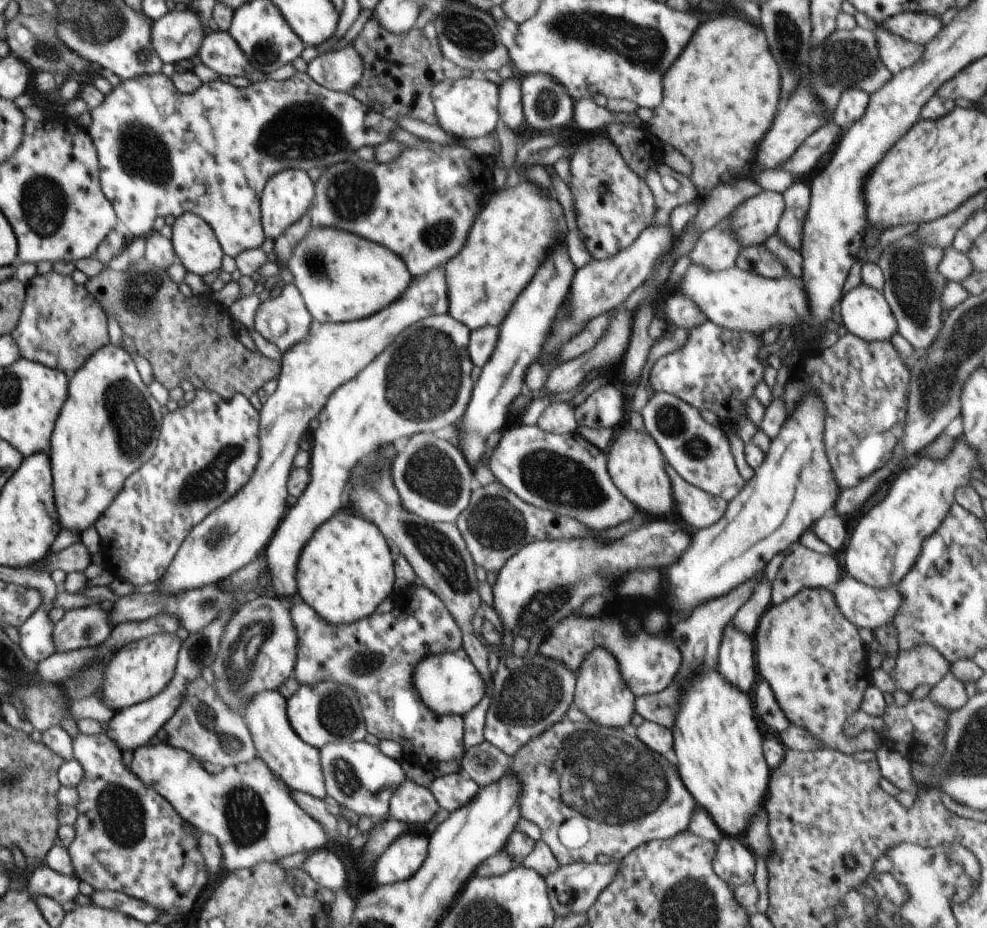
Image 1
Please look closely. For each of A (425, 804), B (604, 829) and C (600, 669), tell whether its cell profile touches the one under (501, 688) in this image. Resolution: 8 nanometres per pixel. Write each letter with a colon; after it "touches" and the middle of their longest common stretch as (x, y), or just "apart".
A: apart
B: touches (538, 735)
C: touches (574, 689)

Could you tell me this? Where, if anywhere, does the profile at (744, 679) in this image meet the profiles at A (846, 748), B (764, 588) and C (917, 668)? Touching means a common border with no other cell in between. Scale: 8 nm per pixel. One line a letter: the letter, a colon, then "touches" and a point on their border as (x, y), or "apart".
A: touches (754, 657)
B: touches (741, 631)
C: apart

